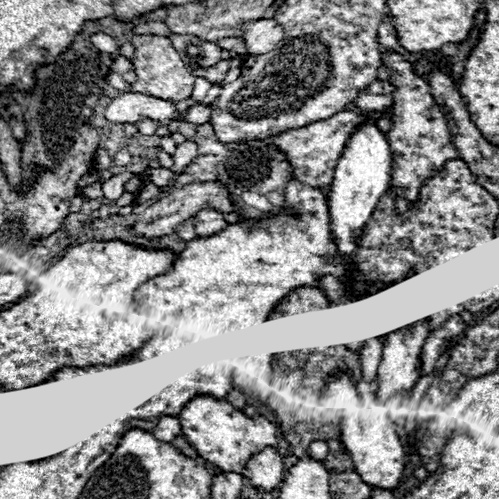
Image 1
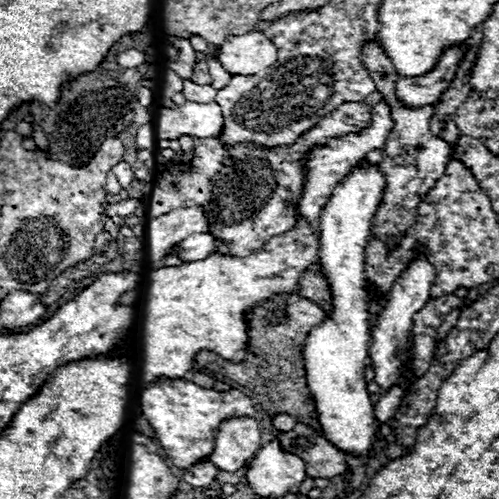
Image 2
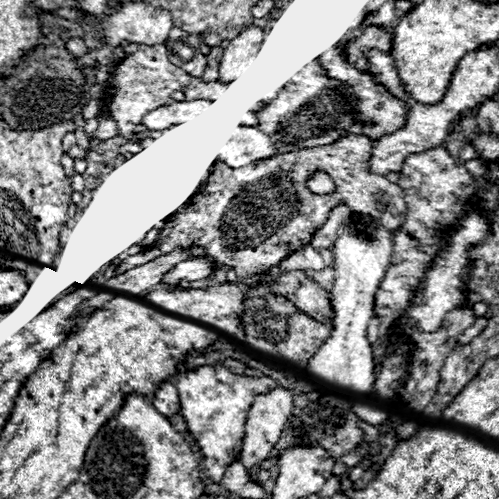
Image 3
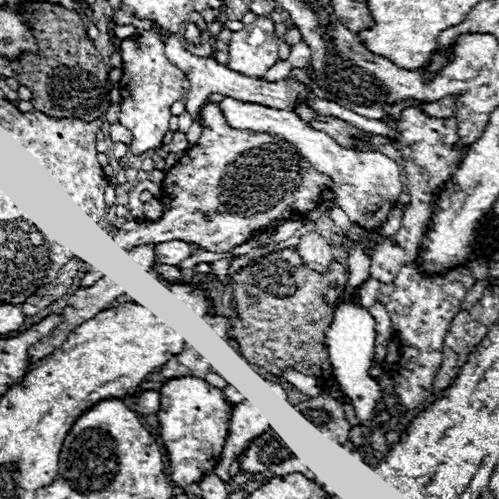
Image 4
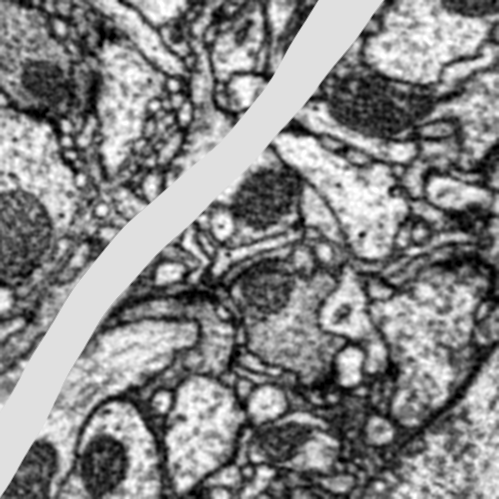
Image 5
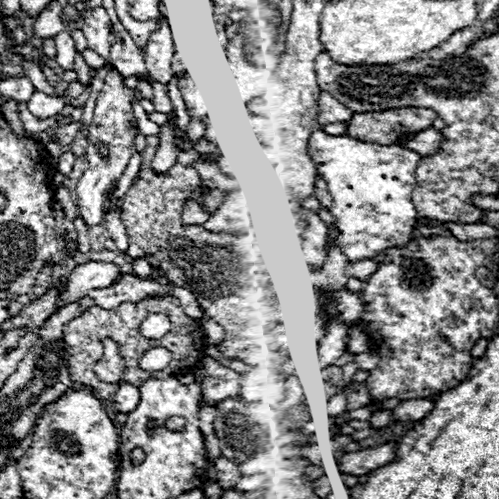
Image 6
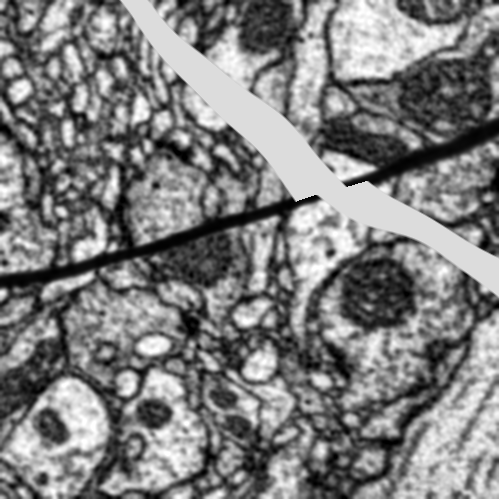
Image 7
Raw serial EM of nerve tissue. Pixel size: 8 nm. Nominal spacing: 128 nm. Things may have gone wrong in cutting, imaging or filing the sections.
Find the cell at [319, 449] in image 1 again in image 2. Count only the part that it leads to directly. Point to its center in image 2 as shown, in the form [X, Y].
[284, 422]

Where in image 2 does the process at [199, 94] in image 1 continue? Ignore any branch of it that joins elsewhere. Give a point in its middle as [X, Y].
[195, 93]

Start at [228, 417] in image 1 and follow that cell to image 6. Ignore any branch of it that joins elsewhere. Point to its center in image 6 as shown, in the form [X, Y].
[174, 464]

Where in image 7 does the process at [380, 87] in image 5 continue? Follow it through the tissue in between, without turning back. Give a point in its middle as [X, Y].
[474, 107]

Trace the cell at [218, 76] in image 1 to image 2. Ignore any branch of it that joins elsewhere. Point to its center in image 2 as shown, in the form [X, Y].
[202, 78]

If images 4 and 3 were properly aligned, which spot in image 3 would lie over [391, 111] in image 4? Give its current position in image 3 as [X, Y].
[394, 143]

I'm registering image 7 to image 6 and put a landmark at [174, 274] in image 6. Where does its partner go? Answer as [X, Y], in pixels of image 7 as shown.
[176, 264]

